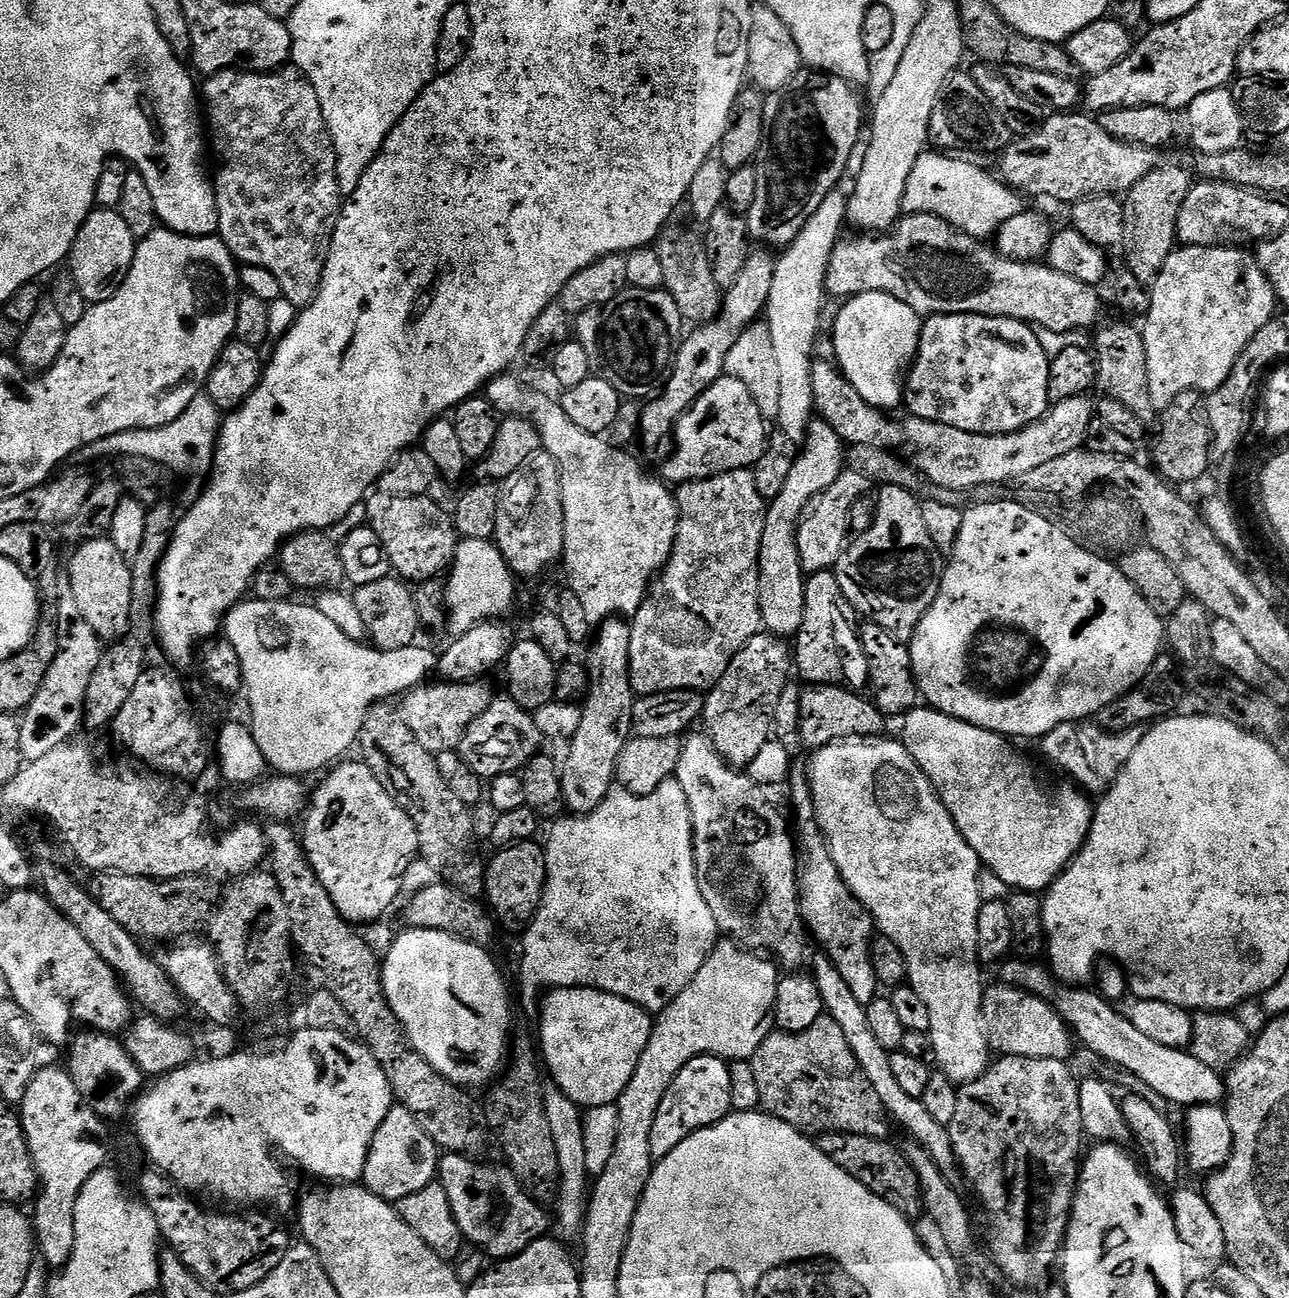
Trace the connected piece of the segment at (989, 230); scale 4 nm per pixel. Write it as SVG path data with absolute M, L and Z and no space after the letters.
M936 150L929 151L926 158L921 158L916 163L906 182L903 211L934 214L950 222L956 228L961 228L966 234L977 238L995 237L996 231L1002 226L1002 222L1006 222L1006 218L1014 218L1022 211L1021 197L993 173L992 177L990 173L983 172L978 165L971 164L968 160L971 159L957 158L952 154L941 154Z

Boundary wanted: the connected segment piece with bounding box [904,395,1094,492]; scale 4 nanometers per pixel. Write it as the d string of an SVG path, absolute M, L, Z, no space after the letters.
M1082 395L1055 401L1041 420L1027 424L1021 432L997 436L970 434L966 430L954 430L954 426L946 426L942 422L930 422L909 415L904 424L904 440L912 451L911 463L929 485L937 484L938 487L949 488L952 492L960 492L963 488L983 490L989 486L1001 486L1000 484L1008 484L1011 480L1023 481L1030 470L1038 470L1038 466L1043 466L1054 458L1062 458L1062 454L1081 451L1084 448L1086 430L1094 419L1094 404L1088 399L1087 395Z

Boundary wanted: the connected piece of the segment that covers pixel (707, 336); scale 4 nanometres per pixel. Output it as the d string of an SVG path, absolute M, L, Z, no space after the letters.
M749 251L746 266L742 274L738 274L738 282L734 282L723 297L719 316L715 320L709 320L707 324L693 327L681 339L680 348L676 351L676 363L662 391L655 398L649 399L640 413L638 436L639 439L644 439L646 447L656 448L663 440L671 441L677 422L686 415L693 402L713 382L725 375L726 356L733 349L734 342L738 342L743 332L751 324L757 323L767 309L776 262L777 257L771 251Z

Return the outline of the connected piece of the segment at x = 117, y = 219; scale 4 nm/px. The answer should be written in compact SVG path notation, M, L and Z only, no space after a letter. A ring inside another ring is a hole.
M97 207L88 215L78 230L66 264L72 267L69 268L70 274L78 290L82 290L82 298L86 298L89 305L101 304L114 298L132 269L137 243L136 236L130 234L130 226L126 226L126 221L120 217L117 209Z

